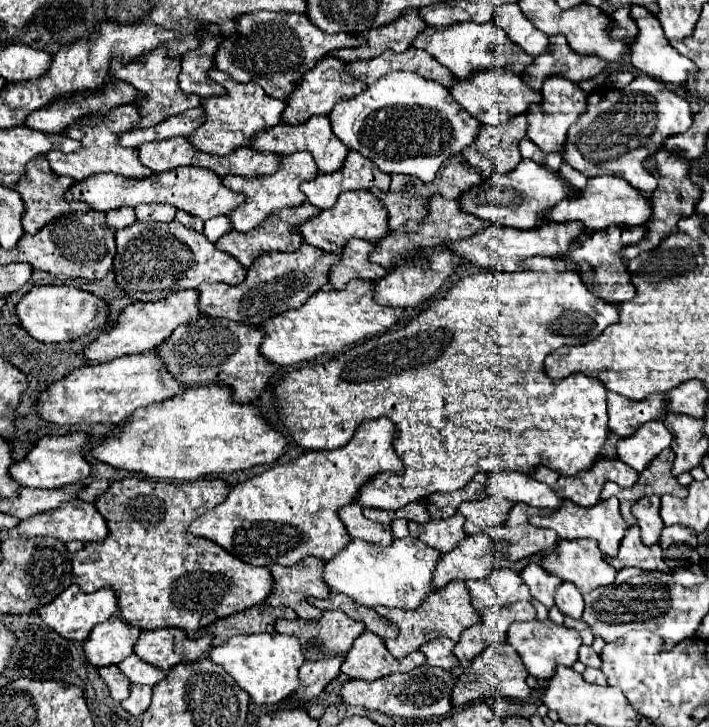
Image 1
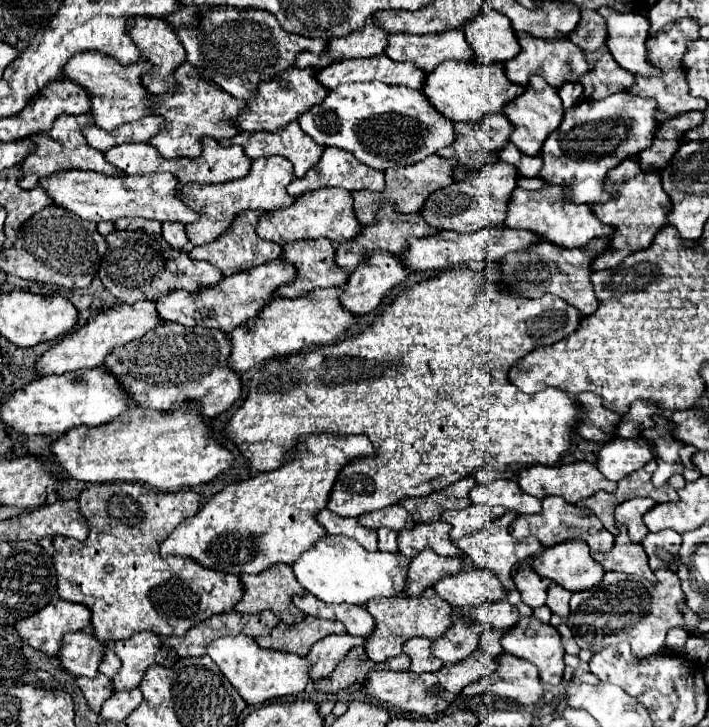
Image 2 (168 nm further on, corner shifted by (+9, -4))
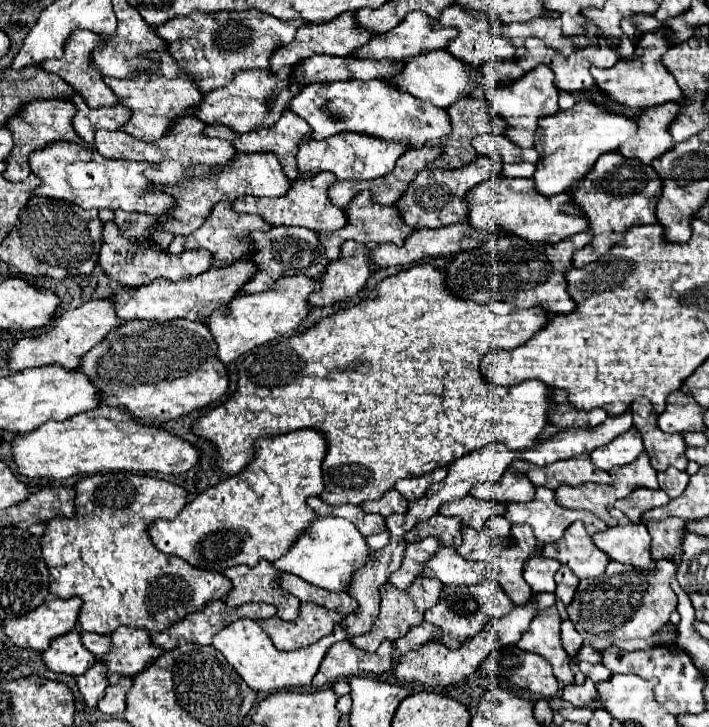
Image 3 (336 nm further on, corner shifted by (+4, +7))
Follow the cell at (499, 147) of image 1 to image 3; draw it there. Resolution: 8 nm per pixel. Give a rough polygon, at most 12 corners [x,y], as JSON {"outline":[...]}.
{"outline":[[486,100],[448,108],[452,132],[430,168],[460,168],[478,156],[470,140],[500,132]]}

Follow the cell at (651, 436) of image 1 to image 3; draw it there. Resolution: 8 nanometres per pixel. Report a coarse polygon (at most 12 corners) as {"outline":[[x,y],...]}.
{"outline":[[632,426],[610,444],[596,448],[590,460],[600,470],[630,464],[644,452]]}

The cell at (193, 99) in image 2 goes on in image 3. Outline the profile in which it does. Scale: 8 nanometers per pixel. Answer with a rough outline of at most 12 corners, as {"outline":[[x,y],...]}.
{"outline":[[168,52],[160,70],[104,78],[130,110],[120,130],[146,142],[166,134],[204,96]]}

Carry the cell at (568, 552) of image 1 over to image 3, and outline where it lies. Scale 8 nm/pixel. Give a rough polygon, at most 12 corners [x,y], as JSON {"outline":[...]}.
{"outline":[[582,522],[542,556],[566,564],[578,578],[598,578],[610,562]]}

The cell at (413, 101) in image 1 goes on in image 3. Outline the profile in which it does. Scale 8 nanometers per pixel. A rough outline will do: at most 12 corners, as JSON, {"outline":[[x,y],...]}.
{"outline":[[382,80],[304,86],[288,108],[314,140],[360,132],[422,148],[444,108]]}

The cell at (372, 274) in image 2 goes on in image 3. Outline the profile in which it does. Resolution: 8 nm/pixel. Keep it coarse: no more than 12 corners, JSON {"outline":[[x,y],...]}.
{"outline":[[348,240],[310,306],[348,302],[372,274],[370,248]]}

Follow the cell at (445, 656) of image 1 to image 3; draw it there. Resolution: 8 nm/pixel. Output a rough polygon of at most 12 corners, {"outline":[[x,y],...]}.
{"outline":[[430,622],[414,626],[394,642],[394,660],[440,638],[440,628]]}

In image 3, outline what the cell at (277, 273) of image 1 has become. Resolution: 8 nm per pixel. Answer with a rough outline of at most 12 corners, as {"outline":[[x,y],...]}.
{"outline":[[250,260],[112,294],[122,320],[204,322],[256,274]]}

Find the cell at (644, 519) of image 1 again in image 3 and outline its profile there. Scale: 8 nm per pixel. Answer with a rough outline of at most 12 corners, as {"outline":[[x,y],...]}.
{"outline":[[636,488],[628,498],[616,500],[632,522],[640,522],[646,510],[668,504],[664,490]]}

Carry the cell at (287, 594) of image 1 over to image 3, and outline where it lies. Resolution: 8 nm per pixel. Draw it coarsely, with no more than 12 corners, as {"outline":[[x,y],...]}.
{"outline":[[266,560],[222,572],[232,590],[226,606],[266,602],[282,620],[298,616],[300,600],[276,586]]}

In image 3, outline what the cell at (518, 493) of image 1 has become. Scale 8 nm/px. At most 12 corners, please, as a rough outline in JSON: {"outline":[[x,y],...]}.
{"outline":[[506,470],[498,482],[476,484],[470,494],[500,504],[530,502],[528,476]]}

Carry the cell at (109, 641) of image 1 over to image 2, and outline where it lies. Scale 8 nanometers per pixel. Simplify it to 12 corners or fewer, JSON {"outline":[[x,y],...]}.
{"outline":[[93,631],[63,637],[61,665],[75,677],[95,677],[105,643]]}

